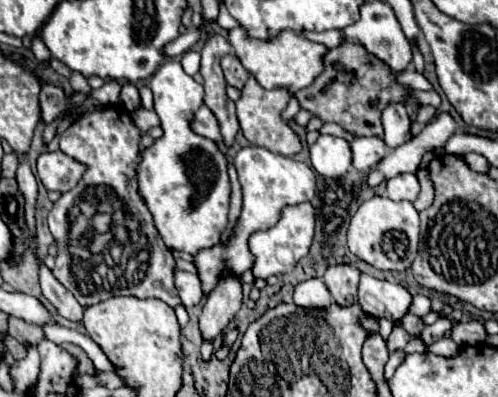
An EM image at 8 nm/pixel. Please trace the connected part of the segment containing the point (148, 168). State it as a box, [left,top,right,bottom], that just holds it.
[137,59,229,255]

